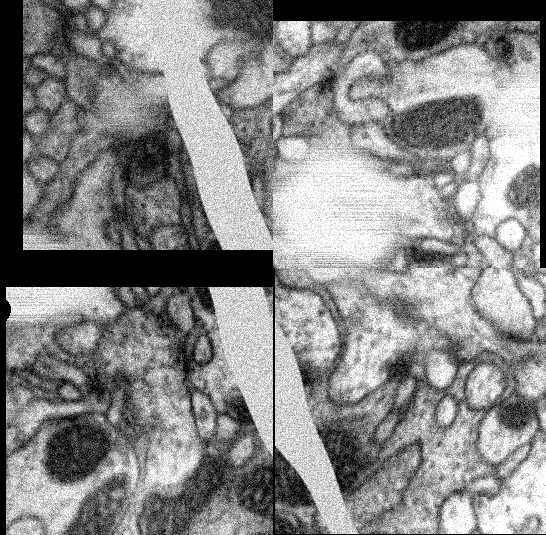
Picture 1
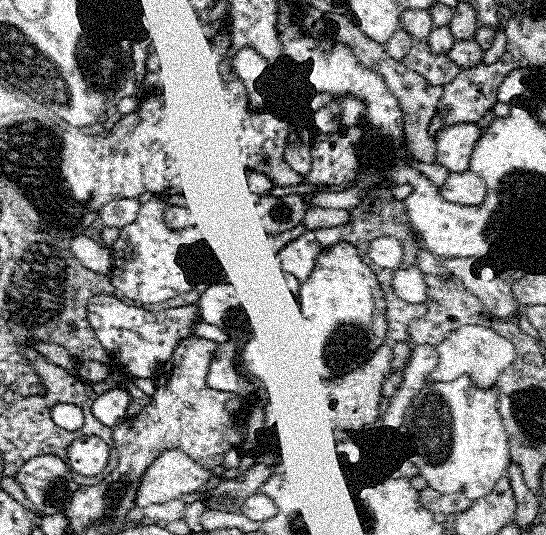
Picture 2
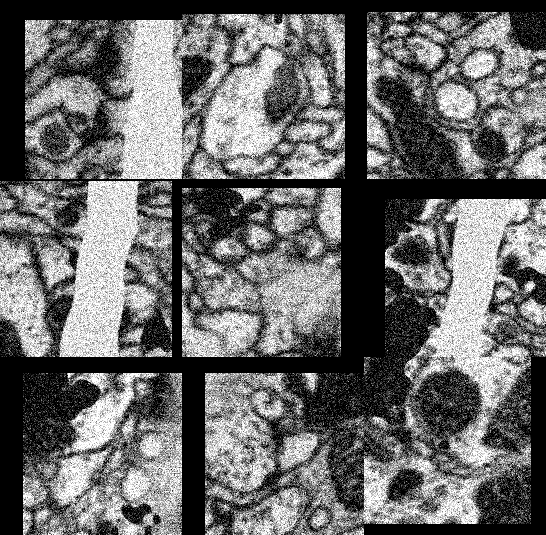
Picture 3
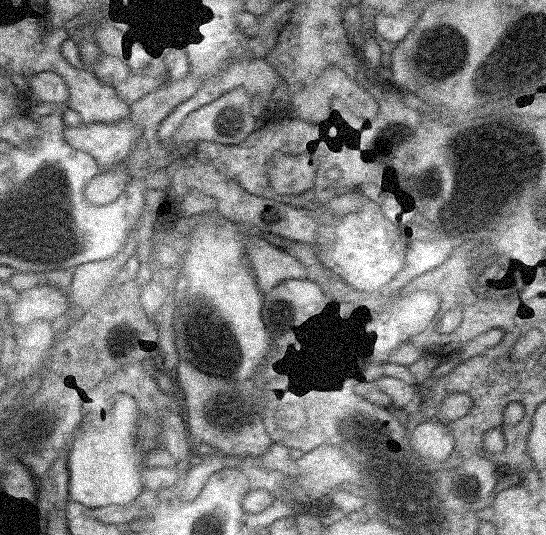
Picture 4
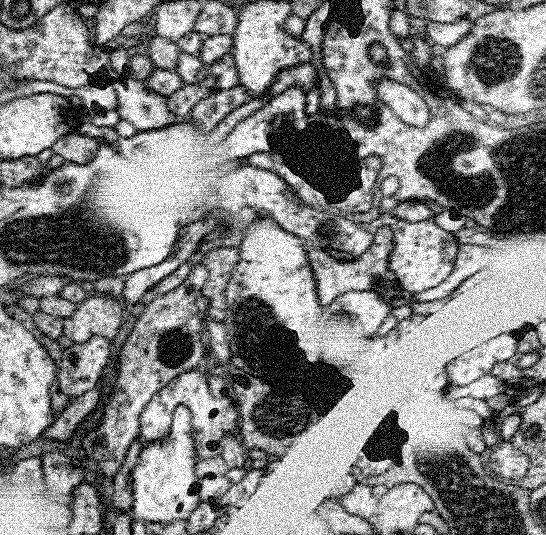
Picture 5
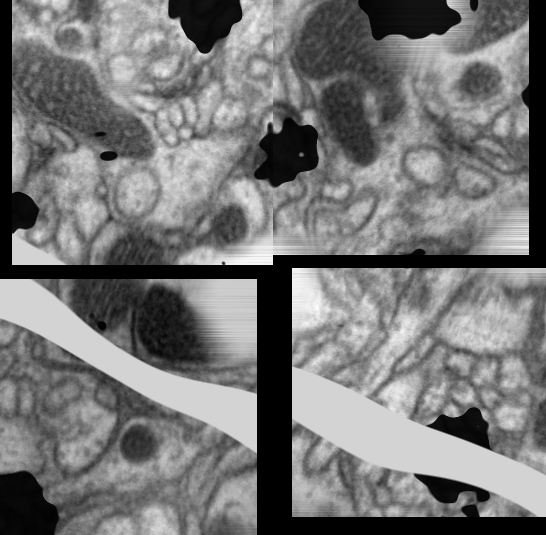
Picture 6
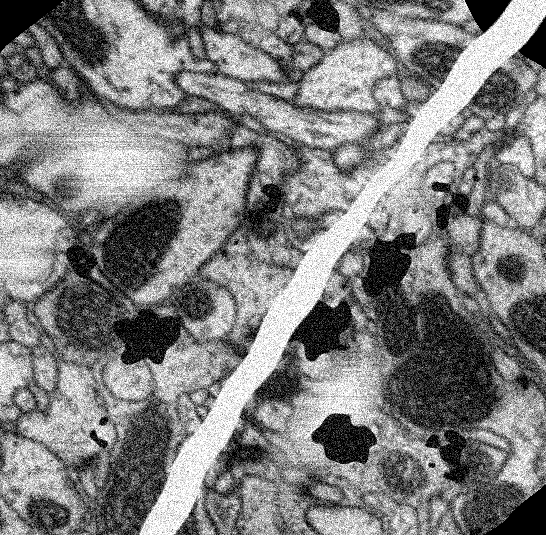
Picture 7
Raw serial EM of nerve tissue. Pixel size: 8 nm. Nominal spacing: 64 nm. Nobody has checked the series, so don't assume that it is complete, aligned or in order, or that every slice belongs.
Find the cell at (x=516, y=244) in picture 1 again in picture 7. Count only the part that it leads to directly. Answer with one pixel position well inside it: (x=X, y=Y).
(x=25, y=400)

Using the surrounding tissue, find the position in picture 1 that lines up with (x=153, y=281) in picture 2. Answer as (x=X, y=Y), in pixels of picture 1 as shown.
(x=315, y=333)

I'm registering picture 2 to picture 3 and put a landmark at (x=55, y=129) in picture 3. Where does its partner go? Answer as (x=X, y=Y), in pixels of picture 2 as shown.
(x=337, y=105)

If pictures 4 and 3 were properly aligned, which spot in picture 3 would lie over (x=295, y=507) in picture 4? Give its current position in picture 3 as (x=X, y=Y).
(x=519, y=351)

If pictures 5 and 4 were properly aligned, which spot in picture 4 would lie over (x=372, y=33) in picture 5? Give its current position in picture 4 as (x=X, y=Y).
(x=326, y=32)

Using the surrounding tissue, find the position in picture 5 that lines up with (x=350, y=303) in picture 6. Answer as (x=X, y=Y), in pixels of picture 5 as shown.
(x=275, y=201)

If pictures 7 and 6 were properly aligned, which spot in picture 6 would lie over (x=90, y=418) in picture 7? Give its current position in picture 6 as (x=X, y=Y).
(x=81, y=177)

